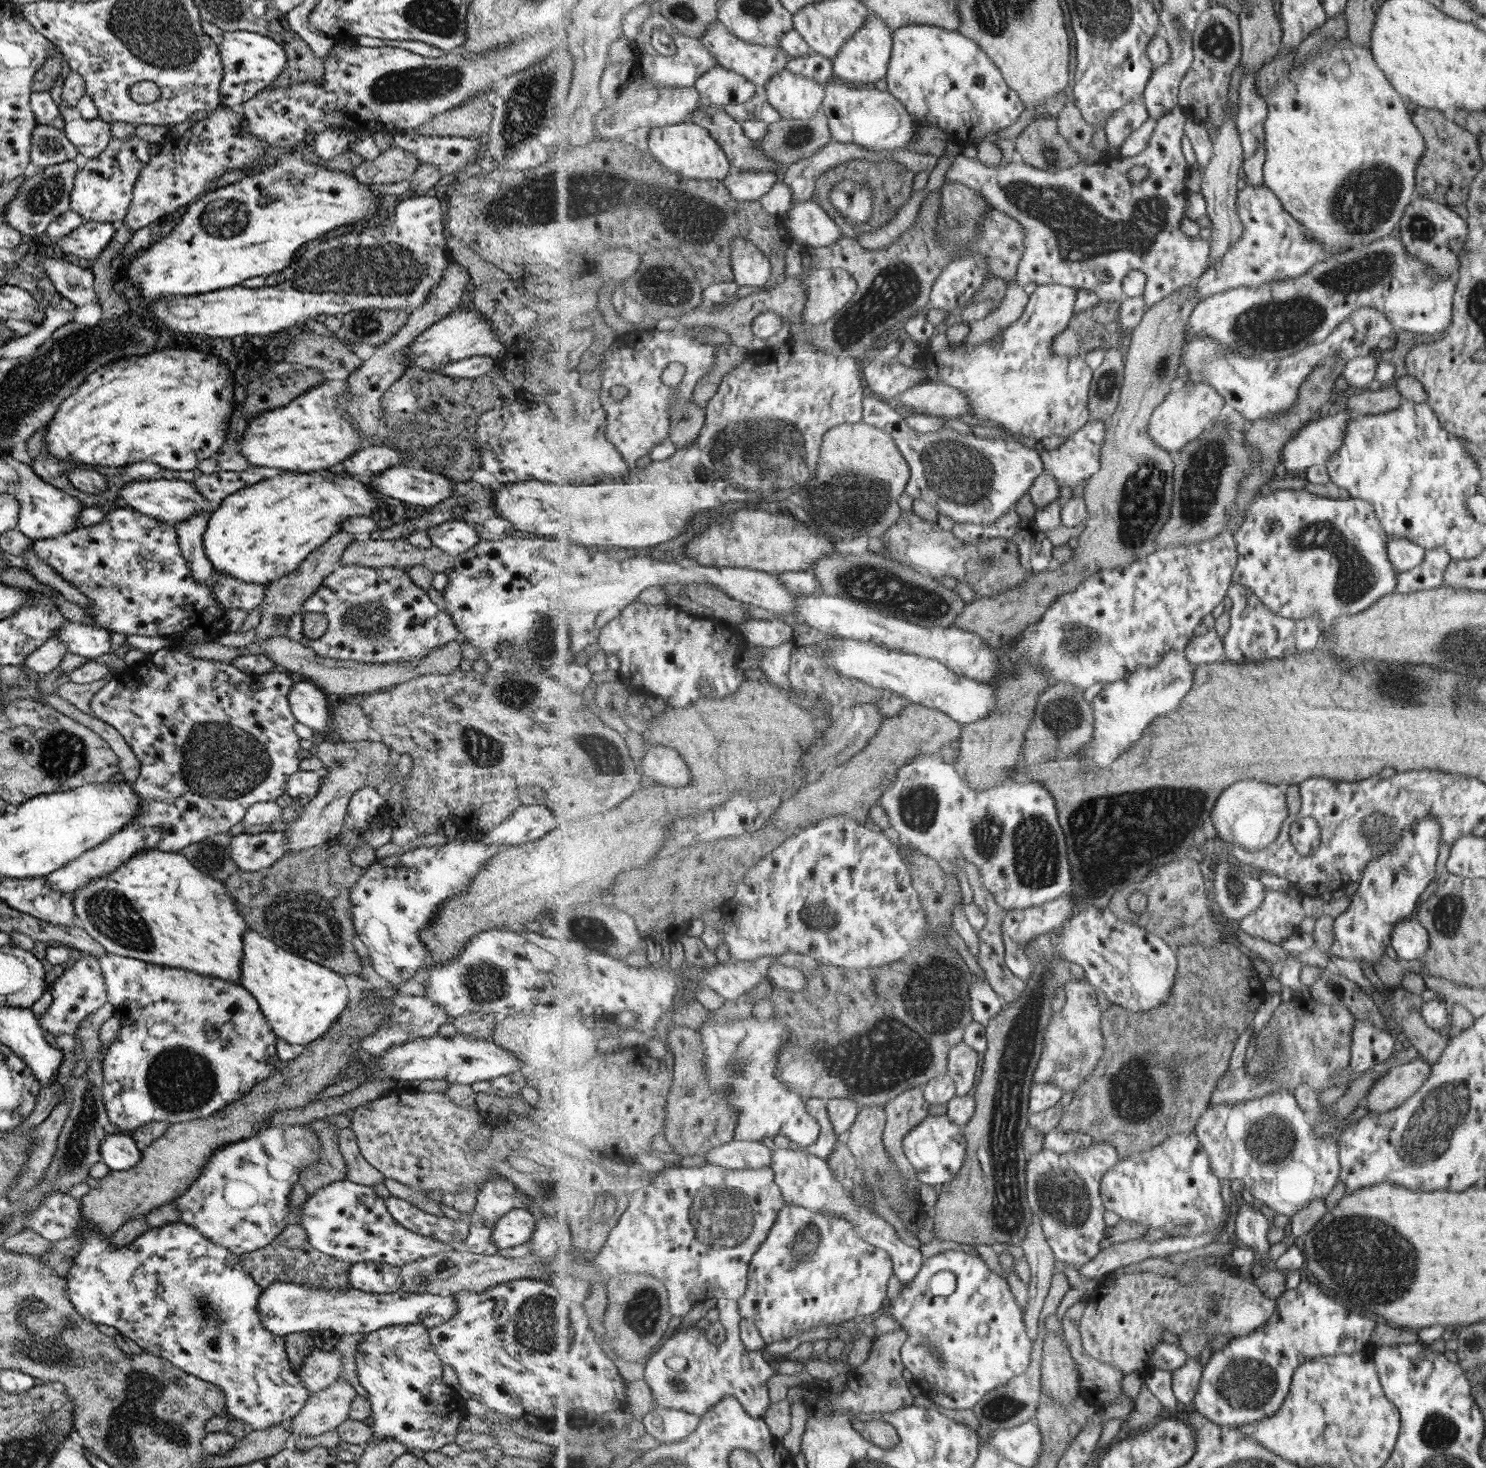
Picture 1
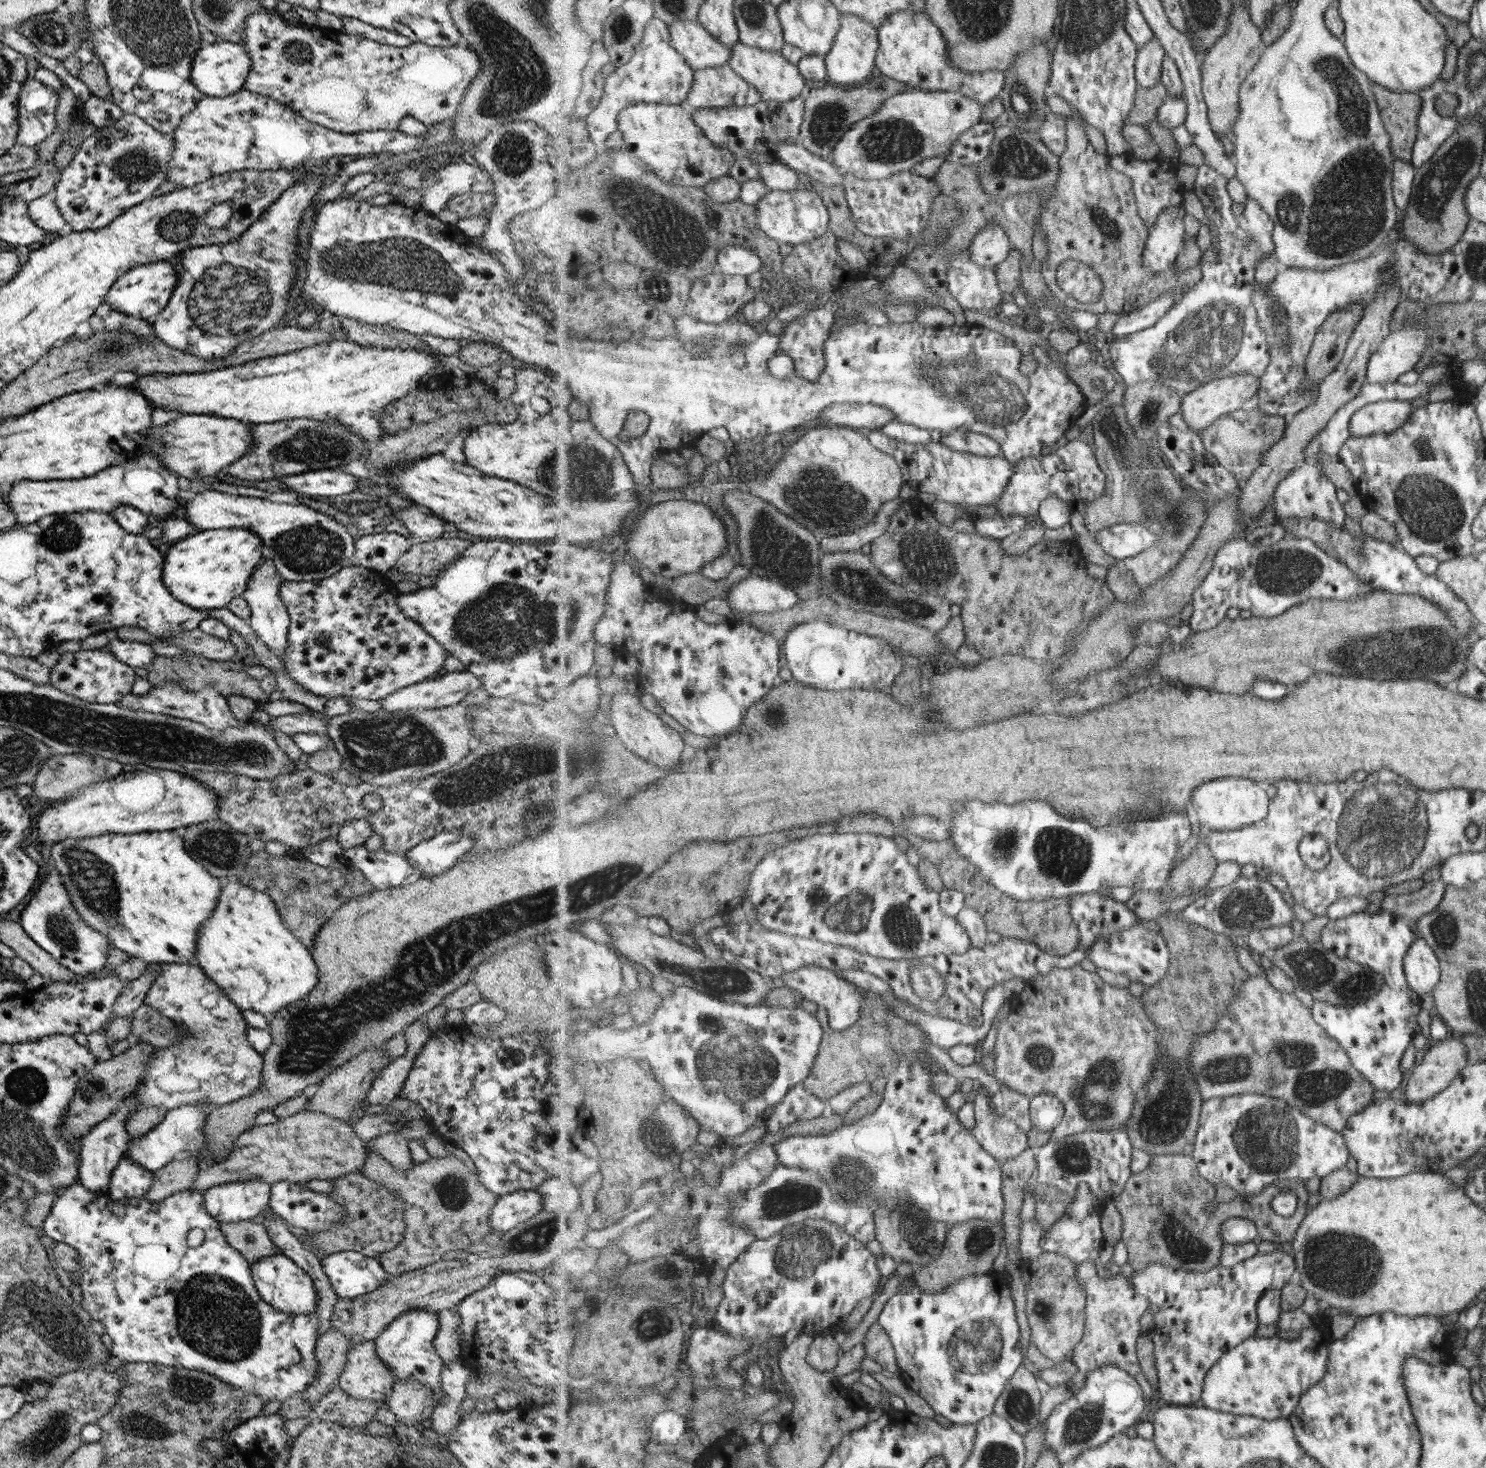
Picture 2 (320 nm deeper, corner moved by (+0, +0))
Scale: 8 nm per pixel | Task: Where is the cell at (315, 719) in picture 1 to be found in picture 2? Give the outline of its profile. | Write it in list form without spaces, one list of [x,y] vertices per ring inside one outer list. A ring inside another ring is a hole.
[[[267,556],[262,558],[260,565],[251,571],[248,581],[245,585],[245,590],[241,594],[241,598],[249,605],[250,618],[247,622],[253,630],[257,639],[264,642],[273,654],[278,658],[278,661],[283,664],[282,658],[287,652],[286,642],[288,639],[287,629],[289,624],[288,614],[286,613],[285,605],[278,595],[278,588],[282,578],[277,574],[276,568],[273,566],[272,560]]]

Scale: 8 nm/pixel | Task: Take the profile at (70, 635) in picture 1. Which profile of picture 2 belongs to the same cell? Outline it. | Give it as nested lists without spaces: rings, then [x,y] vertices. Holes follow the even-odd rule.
[[[113,637],[103,647],[107,647],[121,664],[129,667],[145,669],[156,657],[150,645],[117,637]]]

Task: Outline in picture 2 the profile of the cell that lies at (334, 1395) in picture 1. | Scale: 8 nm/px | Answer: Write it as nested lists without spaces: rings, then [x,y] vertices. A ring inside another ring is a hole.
[[[374,1342],[350,1346],[336,1386],[351,1398],[384,1402],[393,1385],[391,1372],[375,1354]]]

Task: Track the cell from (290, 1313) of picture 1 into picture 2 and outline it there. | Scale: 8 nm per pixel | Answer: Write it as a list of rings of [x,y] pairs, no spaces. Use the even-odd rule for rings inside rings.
[[[283,1253],[264,1256],[248,1264],[257,1294],[271,1307],[294,1315],[316,1310],[316,1292],[310,1276]]]

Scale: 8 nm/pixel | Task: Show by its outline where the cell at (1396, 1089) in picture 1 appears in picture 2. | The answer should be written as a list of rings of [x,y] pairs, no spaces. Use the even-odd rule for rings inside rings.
[[[1452,1035],[1442,1041],[1428,1044],[1419,1065],[1409,1069],[1405,1084],[1405,1098],[1409,1103],[1439,1095],[1448,1087],[1468,1062],[1468,1050]]]

